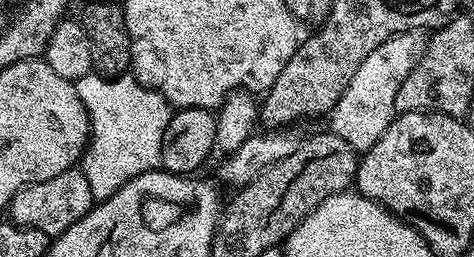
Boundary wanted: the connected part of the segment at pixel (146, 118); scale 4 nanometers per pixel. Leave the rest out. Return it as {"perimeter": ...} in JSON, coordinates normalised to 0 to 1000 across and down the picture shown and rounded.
{"perimeter":[[[194,276],[156,319],[162,370],[184,436],[184,459],[192,471],[192,525],[184,541],[184,572],[175,584],[171,654],[179,696],[188,712],[188,743],[203,786],[230,774],[272,696],[281,696],[300,673],[312,673],[319,658],[335,658],[340,619],[340,541],[348,525],[348,494],[357,494],[357,463],[365,436],[363,412],[331,354],[310,346],[287,315],[283,296],[224,304]]]}

